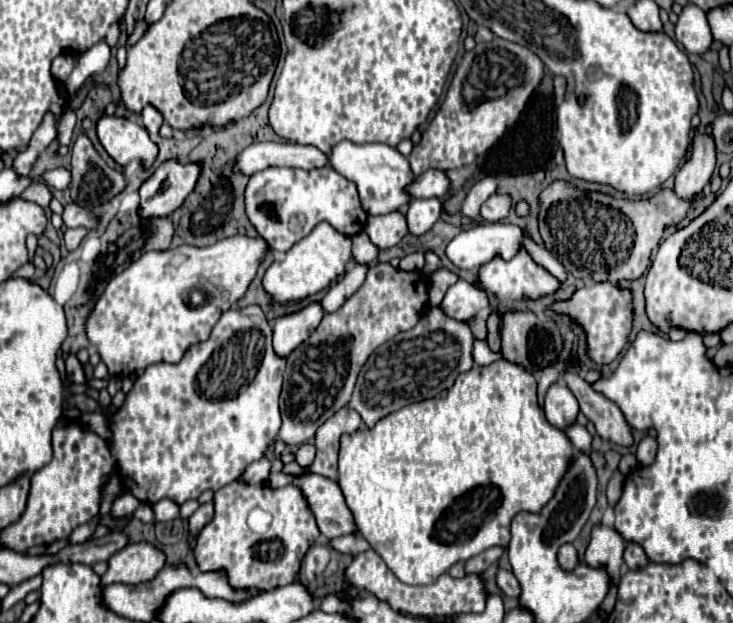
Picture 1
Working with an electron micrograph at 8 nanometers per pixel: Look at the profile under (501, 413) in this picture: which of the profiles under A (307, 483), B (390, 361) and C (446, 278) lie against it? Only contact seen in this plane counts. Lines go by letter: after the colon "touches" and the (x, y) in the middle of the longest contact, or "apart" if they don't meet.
A: touches (348, 506)
B: touches (399, 409)
C: apart

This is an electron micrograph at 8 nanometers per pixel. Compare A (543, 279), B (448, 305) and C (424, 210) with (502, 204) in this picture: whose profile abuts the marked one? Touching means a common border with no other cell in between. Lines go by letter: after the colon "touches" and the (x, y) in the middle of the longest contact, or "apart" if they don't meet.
A: apart
B: apart
C: apart

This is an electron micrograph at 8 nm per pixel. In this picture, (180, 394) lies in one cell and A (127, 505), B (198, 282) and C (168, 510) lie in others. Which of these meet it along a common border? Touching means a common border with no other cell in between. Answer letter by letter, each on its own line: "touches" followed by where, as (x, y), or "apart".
A: touches (134, 496)
B: touches (190, 346)
C: touches (167, 498)

